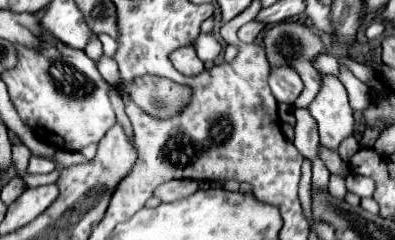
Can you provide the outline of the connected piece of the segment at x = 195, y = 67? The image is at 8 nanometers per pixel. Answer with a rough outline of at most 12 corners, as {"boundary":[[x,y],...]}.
{"boundary":[[193,46],[177,48],[169,58],[187,76],[201,74],[203,62]]}

